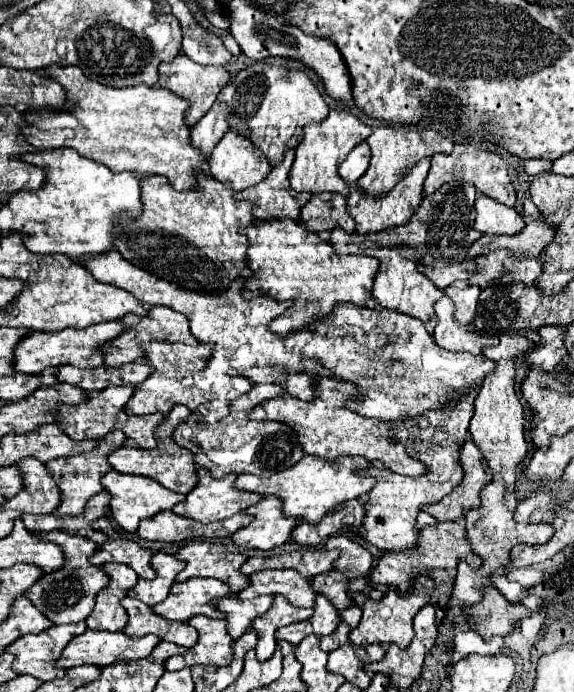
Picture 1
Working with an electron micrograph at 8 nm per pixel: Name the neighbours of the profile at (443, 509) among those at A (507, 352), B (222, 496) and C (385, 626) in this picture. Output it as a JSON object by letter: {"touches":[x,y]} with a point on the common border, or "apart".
{"A":{"touches":[487,467]},"B":"apart","C":"apart"}

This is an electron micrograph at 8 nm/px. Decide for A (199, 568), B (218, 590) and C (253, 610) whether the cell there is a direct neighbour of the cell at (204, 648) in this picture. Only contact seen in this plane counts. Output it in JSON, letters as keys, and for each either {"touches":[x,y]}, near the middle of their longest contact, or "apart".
{"A":"apart","B":{"touches":[204,615]},"C":{"touches":[226,631]}}

